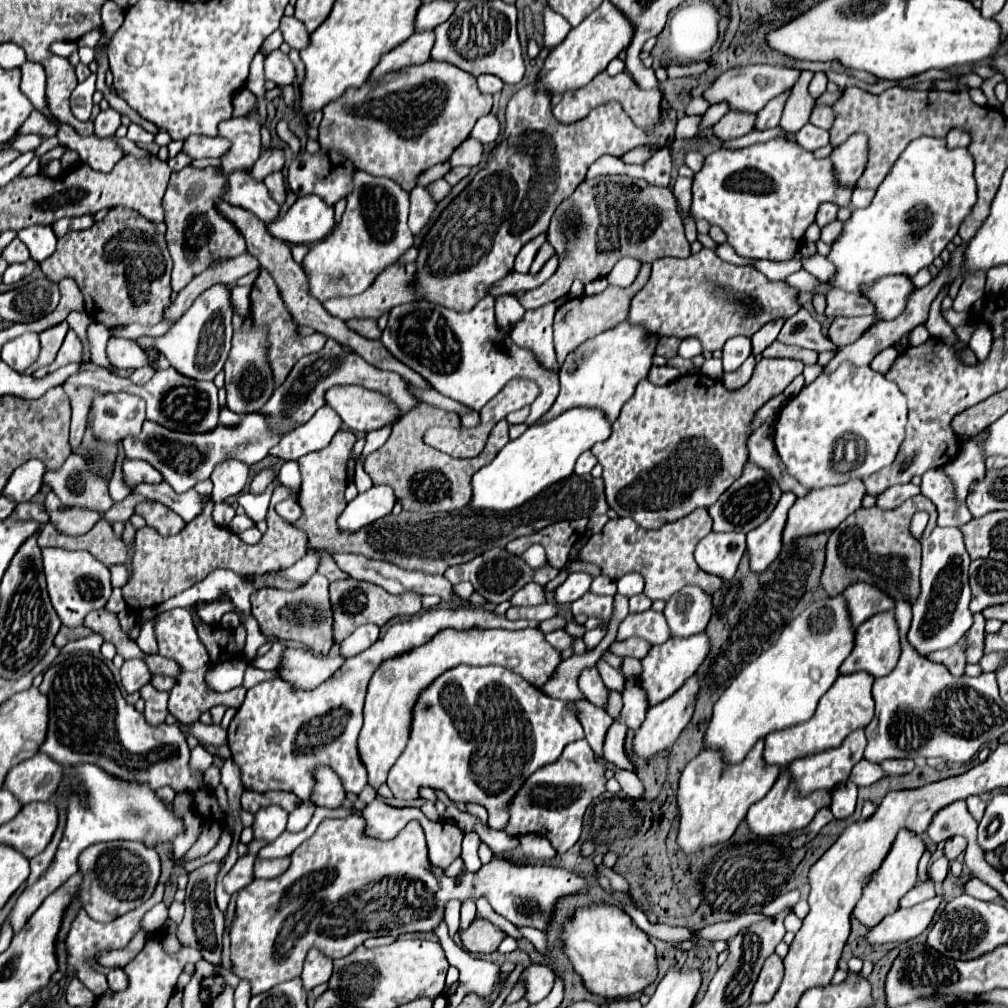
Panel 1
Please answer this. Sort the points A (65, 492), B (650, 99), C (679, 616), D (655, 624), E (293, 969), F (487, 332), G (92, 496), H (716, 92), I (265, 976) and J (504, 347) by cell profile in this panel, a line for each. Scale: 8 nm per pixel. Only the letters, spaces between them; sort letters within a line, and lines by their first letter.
A G
B
C
D
E I
F J
H

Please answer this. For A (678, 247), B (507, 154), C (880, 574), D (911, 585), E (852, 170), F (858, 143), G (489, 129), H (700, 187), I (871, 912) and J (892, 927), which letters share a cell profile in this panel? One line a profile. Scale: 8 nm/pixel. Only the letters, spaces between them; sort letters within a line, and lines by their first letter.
A
B
C D
E F
G
H
I
J

